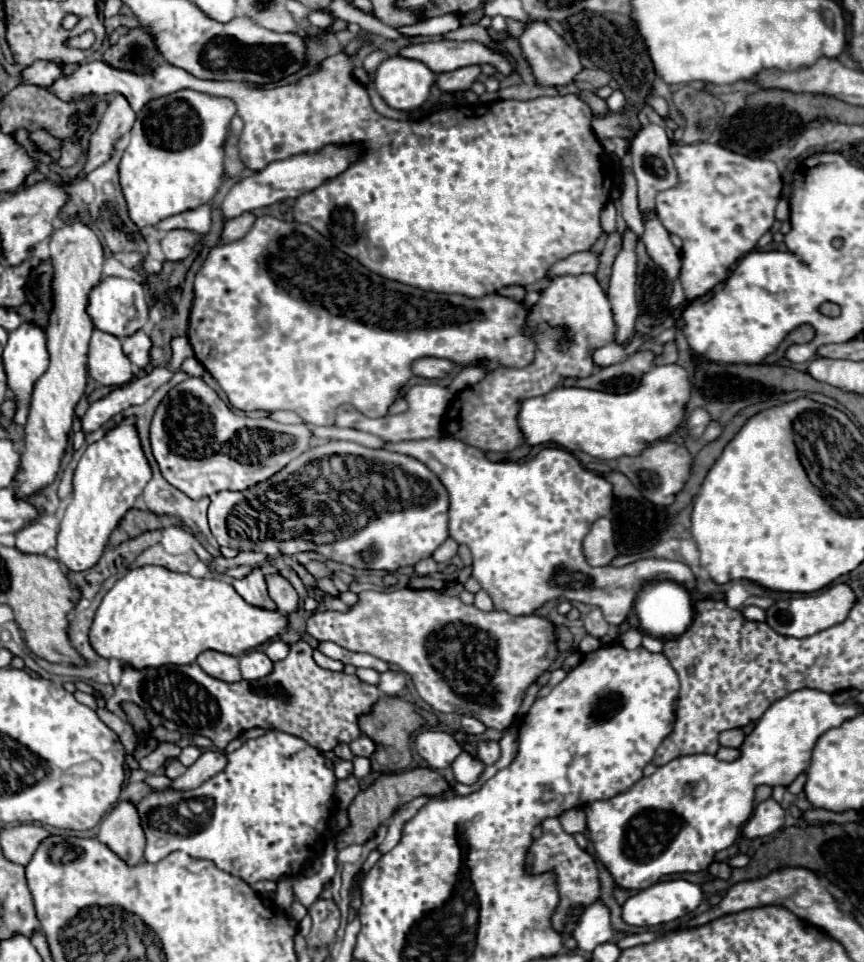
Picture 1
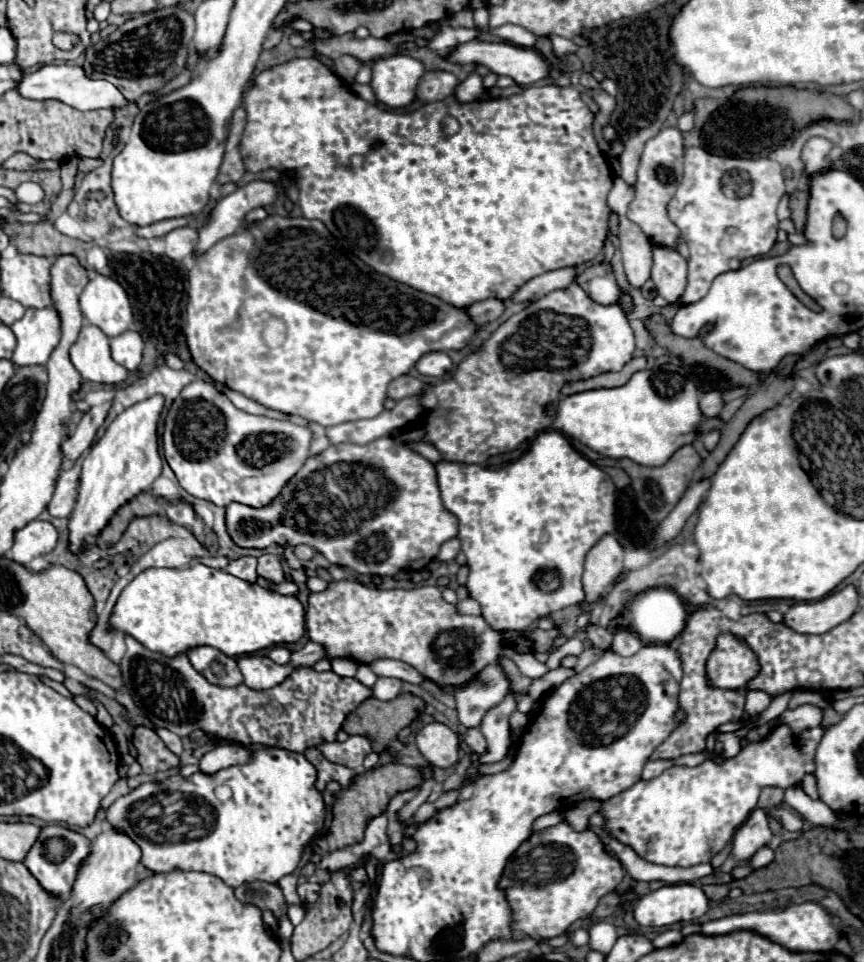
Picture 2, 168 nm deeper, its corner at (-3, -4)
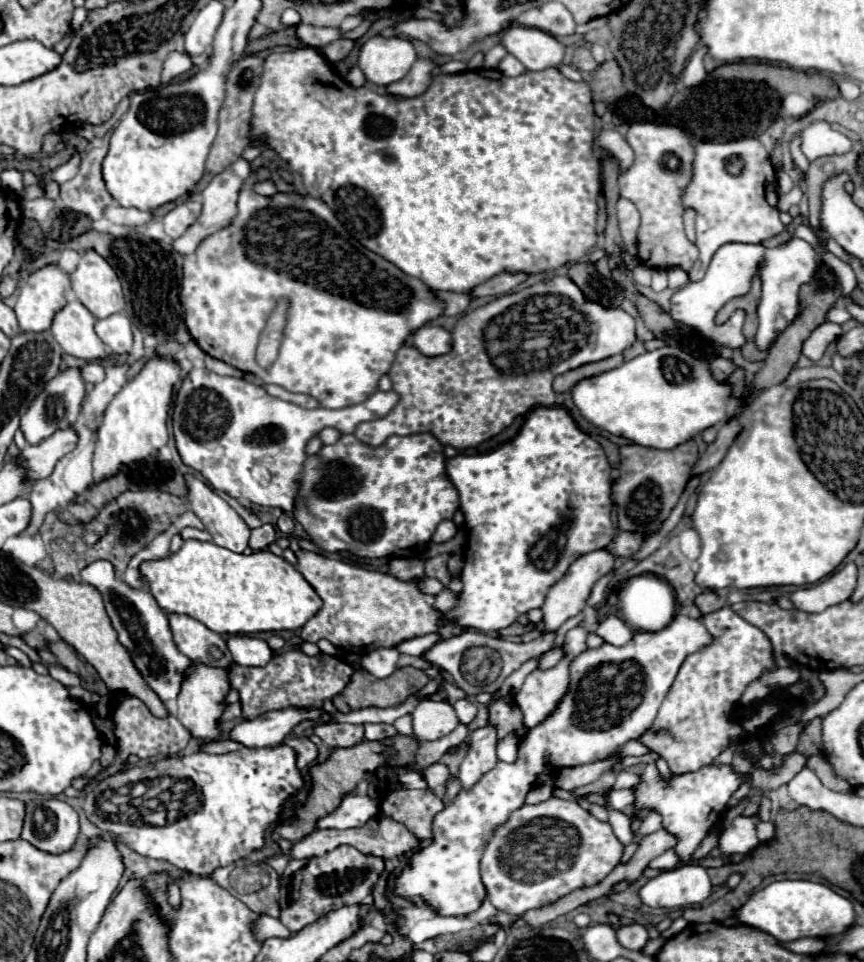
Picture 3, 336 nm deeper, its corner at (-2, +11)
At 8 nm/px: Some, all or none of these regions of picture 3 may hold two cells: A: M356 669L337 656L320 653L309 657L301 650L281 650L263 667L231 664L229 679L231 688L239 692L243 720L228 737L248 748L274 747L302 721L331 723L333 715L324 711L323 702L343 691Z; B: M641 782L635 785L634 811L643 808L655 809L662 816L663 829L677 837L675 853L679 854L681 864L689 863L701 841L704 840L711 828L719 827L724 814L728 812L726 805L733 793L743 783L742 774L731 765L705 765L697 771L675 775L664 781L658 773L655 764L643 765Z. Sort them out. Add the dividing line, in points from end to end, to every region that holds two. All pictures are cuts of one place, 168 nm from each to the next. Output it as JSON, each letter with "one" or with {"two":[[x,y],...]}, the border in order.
{"A":{"two":[[321,708],[277,708],[264,712],[254,718],[243,720]]},"B":"one"}

